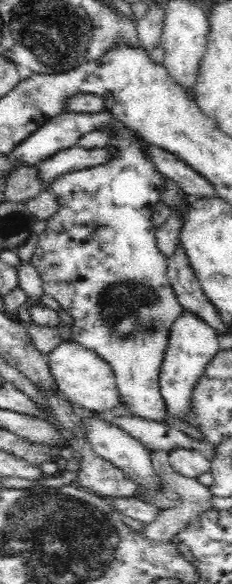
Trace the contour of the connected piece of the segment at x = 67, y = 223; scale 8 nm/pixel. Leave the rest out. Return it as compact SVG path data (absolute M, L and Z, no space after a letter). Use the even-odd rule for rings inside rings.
M119 124L118 135L111 137L110 140L110 154L112 159L104 165L98 165L98 167L92 167L92 169L77 170L69 172L64 175L58 175L55 181L48 186L48 190L56 197L58 203L58 209L52 217L47 219L46 228L37 234L37 241L34 247L34 252L28 264L32 265L40 274L42 278L43 290L46 295L54 297L58 303L60 303L61 309L64 309L66 313L70 314L73 319L71 324L71 337L70 340L80 345L83 345L86 349L92 350L97 353L104 361L110 364L112 371L115 375L115 382L118 386L118 392L120 395L120 402L122 405L132 413L133 416L138 416L147 420L162 422L166 418L167 405L163 401L160 392L160 386L158 386L158 375L160 373L160 365L162 363L164 349L166 349L166 339L168 339L168 333L170 333L170 327L174 323L174 319L180 315L182 306L178 303L174 290L170 286L168 276L166 275L167 259L160 254L158 246L156 245L155 231L157 226L152 223L151 215L156 204L161 201L161 196L164 192L164 181L161 173L152 164L151 158L139 147L139 136L126 125ZM100 227L108 229L108 231L114 231L114 237L112 241L106 241L102 239L102 243L98 243L98 232Z

